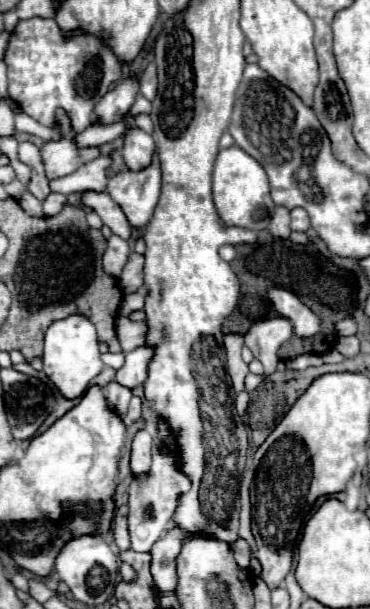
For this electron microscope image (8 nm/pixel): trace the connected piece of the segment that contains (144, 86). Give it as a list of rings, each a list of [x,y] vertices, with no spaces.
[[[149,64],[141,76],[141,94],[147,100],[153,100],[157,94],[157,70],[155,64]]]

